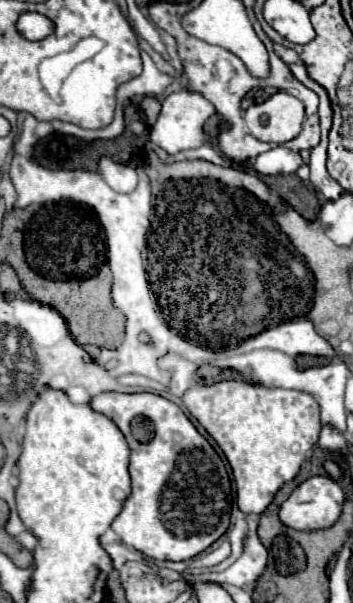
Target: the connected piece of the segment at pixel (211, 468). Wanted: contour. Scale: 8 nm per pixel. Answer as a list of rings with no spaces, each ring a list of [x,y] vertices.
[[[104,392],[94,396],[90,406],[120,428],[132,452],[132,494],[112,522],[118,538],[154,560],[190,560],[214,544],[230,520],[230,478],[220,456],[186,414],[174,402],[146,392]]]

